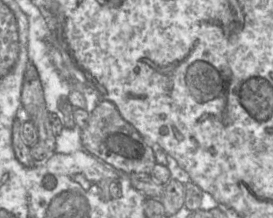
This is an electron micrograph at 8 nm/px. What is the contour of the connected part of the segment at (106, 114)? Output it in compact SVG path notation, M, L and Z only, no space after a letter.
M100 99L90 112L88 124L81 131L81 140L84 150L89 154L127 175L150 175L157 163L152 143L145 140L109 100Z

